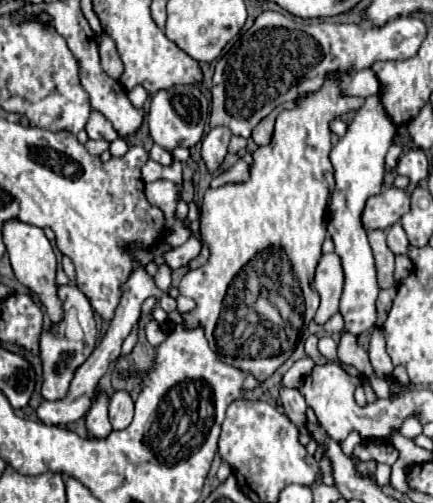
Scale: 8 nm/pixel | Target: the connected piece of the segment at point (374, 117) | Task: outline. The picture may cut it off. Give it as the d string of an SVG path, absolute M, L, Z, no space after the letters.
M379 92L375 96L365 98L363 106L355 112L355 118L347 126L345 136L339 138L339 142L331 148L331 164L335 168L337 186L331 196L331 220L327 230L335 242L335 254L341 258L345 274L345 288L339 312L345 318L345 332L357 336L377 326L375 300L379 294L379 286L375 278L373 252L367 242L361 214L367 198L381 192L385 176L385 154L393 142L393 136L395 136L395 124L389 120Z

